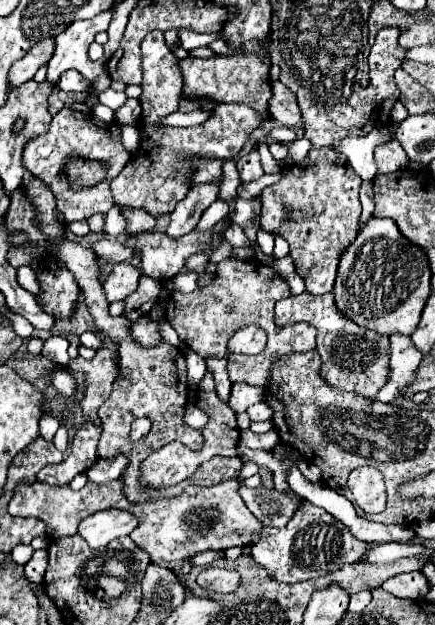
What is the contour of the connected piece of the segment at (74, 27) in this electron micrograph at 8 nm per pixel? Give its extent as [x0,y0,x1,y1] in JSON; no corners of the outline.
[46,18,108,84]

